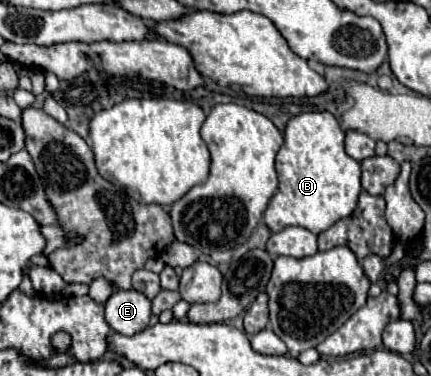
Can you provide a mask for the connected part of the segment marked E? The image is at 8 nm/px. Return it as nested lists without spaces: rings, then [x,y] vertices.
[[[116,290],[106,300],[106,322],[118,334],[132,336],[148,326],[150,300],[138,290]]]

